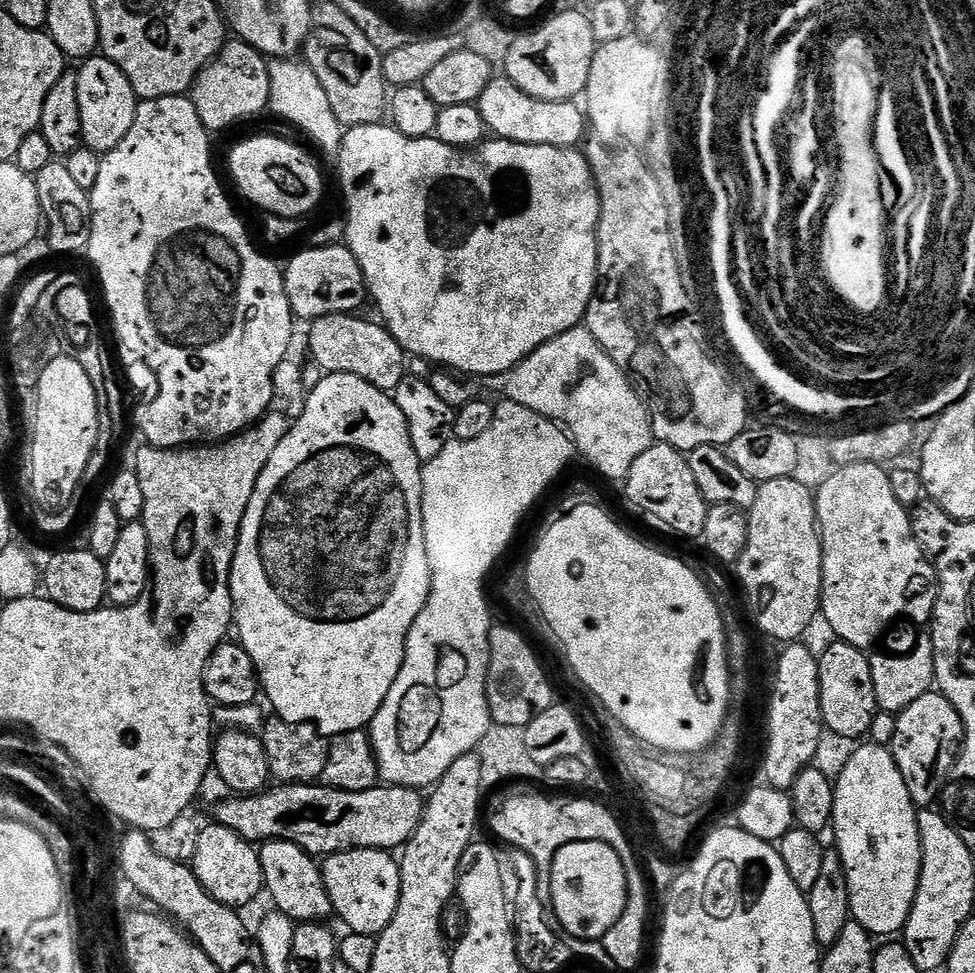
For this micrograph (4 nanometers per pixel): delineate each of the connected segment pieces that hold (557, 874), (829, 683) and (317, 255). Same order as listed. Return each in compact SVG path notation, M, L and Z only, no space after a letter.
M578 841L570 842L569 845L562 846L556 852L556 857L552 864L552 909L556 912L558 922L564 927L565 933L572 936L576 940L592 940L603 941L604 935L610 930L610 926L614 926L614 922L618 922L618 918L622 918L622 910L626 910L626 902L628 901L626 870L623 868L622 859L604 842L596 841Z
M833 639L831 643L832 645L818 656L820 719L829 733L833 732L844 740L859 741L867 737L870 722L874 722L878 711L874 698L874 678L870 675L869 653L865 649L850 646L844 640Z
M335 244L325 248L305 247L305 252L300 252L292 261L289 262L288 268L283 269L284 285L288 301L292 307L293 317L297 321L305 320L311 322L322 318L323 316L342 316L345 314L355 313L356 308L360 308L366 301L366 285L364 275L360 269L359 262L354 258L354 254L344 244Z

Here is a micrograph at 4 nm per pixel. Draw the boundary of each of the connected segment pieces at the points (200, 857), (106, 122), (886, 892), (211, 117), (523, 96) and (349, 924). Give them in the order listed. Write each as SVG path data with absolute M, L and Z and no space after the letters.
M208 822L198 835L190 867L210 898L235 910L243 910L251 900L259 898L260 892L262 896L265 891L264 871L257 845L215 822Z
M93 54L79 65L78 114L82 118L83 147L101 154L114 150L122 138L126 138L130 126L134 126L134 114L138 97L130 86L126 74L114 62L102 54Z
M864 742L859 745L860 749L849 758L844 764L844 769L837 775L834 780L836 793L834 794L834 814L830 825L831 835L836 835L835 851L840 853L842 858L842 866L846 870L846 882L849 890L849 906L851 908L851 919L857 920L867 932L871 932L873 937L888 936L884 938L892 938L895 934L903 933L908 915L912 909L912 903L916 897L918 890L918 882L920 881L920 831L918 830L918 805L910 798L910 790L906 790L906 782L902 778L902 774L898 770L898 766L894 762L891 751L887 747L871 742Z
M236 38L211 60L192 83L190 99L209 133L224 132L269 107L270 70L263 52Z
M497 75L482 90L478 107L484 119L485 129L493 137L533 144L534 146L554 146L555 148L576 148L586 132L586 112L579 103L570 100L539 100L523 92L507 75Z
M355 848L325 856L322 871L333 913L337 917L340 915L349 933L377 937L390 926L400 901L400 861L391 851Z

